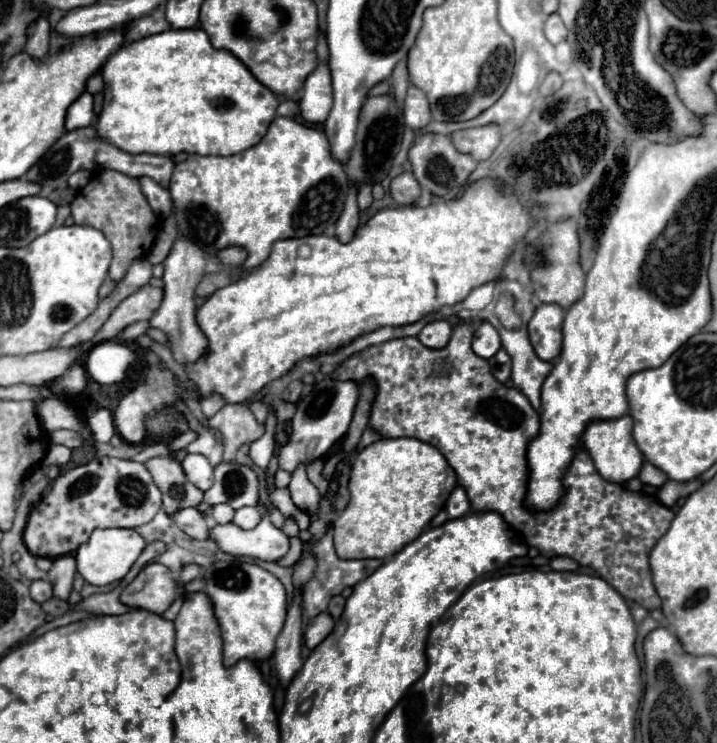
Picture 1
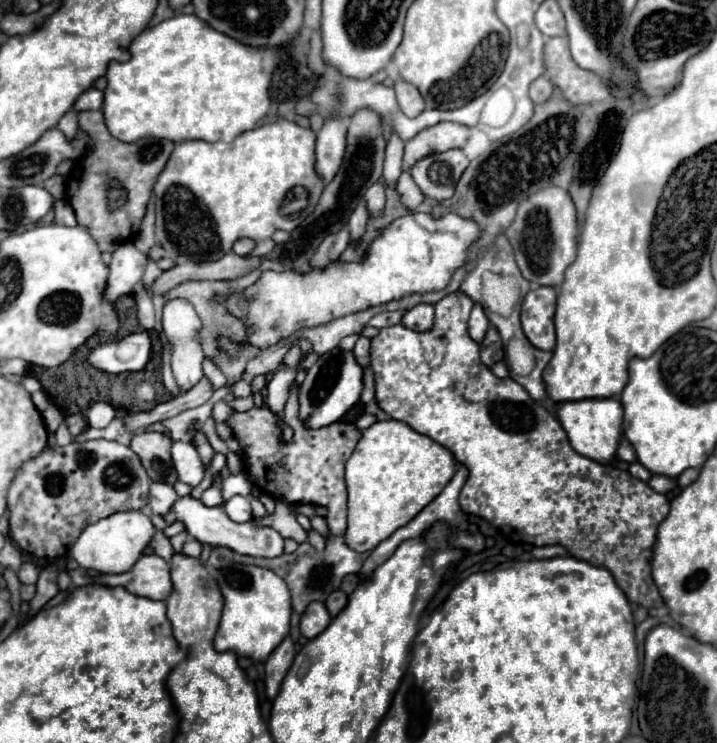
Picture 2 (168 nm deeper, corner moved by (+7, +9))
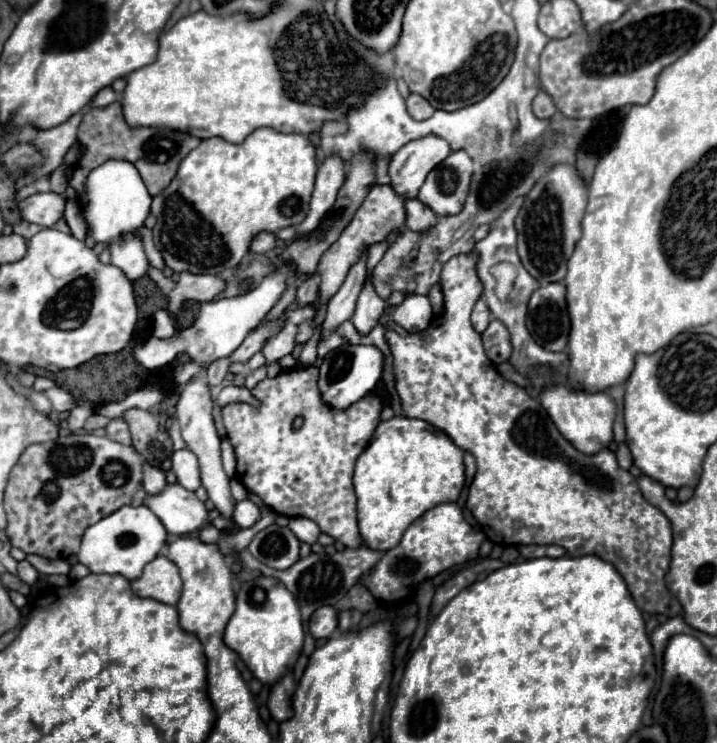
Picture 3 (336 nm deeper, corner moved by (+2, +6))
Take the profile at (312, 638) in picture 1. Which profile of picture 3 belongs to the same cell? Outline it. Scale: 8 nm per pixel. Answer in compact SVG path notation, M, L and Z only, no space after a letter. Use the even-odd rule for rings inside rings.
M319 607L311 619L309 619L309 633L315 637L315 639L327 639L335 633L337 629L337 611L335 607Z

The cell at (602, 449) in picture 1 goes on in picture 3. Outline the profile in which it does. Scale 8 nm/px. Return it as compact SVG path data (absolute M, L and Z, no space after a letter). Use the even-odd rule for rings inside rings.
M557 385L551 389L545 389L541 393L541 405L561 431L565 439L573 443L581 453L595 455L601 449L609 447L613 441L613 421L617 415L617 405L613 397L605 391L601 393L587 393L587 391L573 391L567 385Z

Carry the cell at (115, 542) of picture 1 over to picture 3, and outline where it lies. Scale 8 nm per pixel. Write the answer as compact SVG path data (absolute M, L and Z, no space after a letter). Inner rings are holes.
M125 505L115 513L103 517L99 523L85 529L77 559L79 563L87 565L93 573L123 575L125 579L137 579L145 563L153 561L161 553L165 541L167 541L165 527L147 505L139 505L139 507Z

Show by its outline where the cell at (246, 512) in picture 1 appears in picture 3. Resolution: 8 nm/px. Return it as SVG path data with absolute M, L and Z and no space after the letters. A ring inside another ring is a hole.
M249 499L239 501L239 503L235 505L235 511L233 511L233 521L235 521L241 529L247 529L247 527L255 525L259 517L261 517L259 507L257 507L255 503L251 503Z

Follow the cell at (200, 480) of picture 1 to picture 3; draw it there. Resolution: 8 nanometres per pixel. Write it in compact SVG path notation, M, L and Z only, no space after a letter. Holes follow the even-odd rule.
M189 449L175 451L171 457L173 463L173 473L177 475L179 485L183 485L187 491L197 491L201 487L201 471L199 471L199 461Z

